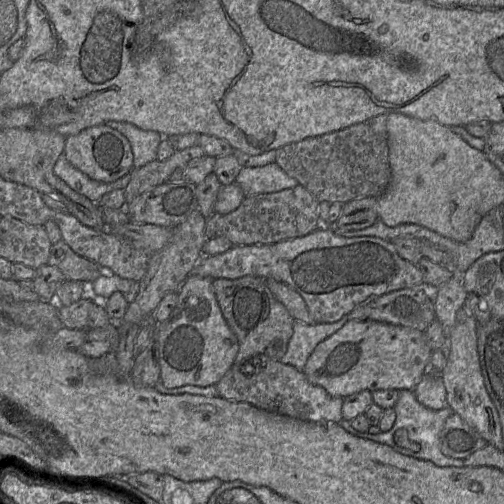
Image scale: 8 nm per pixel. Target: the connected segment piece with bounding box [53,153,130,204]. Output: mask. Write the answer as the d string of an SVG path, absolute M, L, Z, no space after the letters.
M63 153L57 159L53 171L75 192L86 196L95 204L105 193L116 189L124 189L130 181L130 174L109 183L93 180L71 165Z

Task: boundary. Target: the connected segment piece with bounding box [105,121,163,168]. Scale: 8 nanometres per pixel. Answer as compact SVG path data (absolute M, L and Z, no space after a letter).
M109 121L105 125L124 135L133 154L133 168L141 167L157 159L157 150L163 136L156 131L143 130L130 123Z

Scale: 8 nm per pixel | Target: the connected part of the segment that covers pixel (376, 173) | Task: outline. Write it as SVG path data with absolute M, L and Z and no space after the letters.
M380 114L341 130L287 144L276 150L275 163L290 177L296 179L299 185L306 188L318 202L345 204L355 199L378 198L391 181L386 118L387 114Z

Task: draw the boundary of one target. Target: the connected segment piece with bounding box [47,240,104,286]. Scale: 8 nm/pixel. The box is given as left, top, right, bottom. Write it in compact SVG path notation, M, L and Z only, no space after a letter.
M63 240L52 244L49 265L56 266L67 281L76 281L86 286L104 273L96 263L76 254Z

